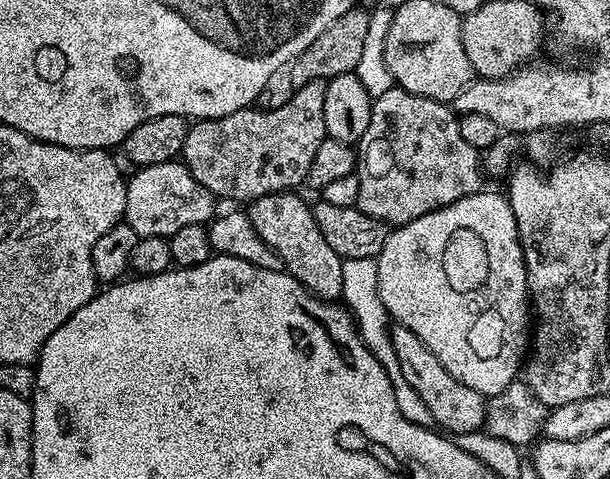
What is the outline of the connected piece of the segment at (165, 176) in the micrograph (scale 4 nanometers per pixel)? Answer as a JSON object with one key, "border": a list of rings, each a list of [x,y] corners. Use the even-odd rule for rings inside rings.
{"border":[[[173,161],[171,163],[155,163],[149,167],[141,167],[135,172],[136,176],[127,180],[126,209],[124,219],[134,229],[137,237],[170,237],[178,233],[185,225],[207,224],[213,218],[217,210],[217,200],[198,181],[194,181],[192,174],[183,162]]]}

